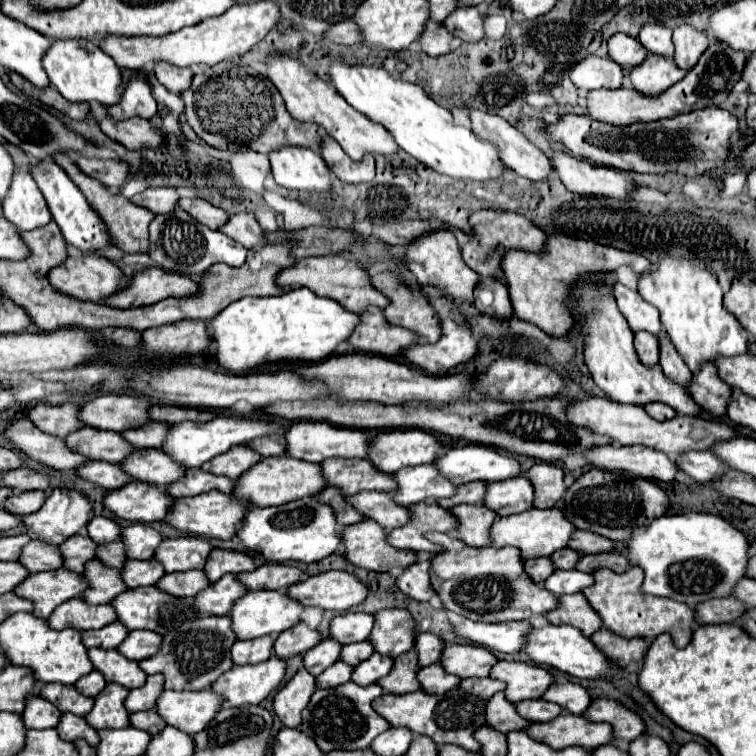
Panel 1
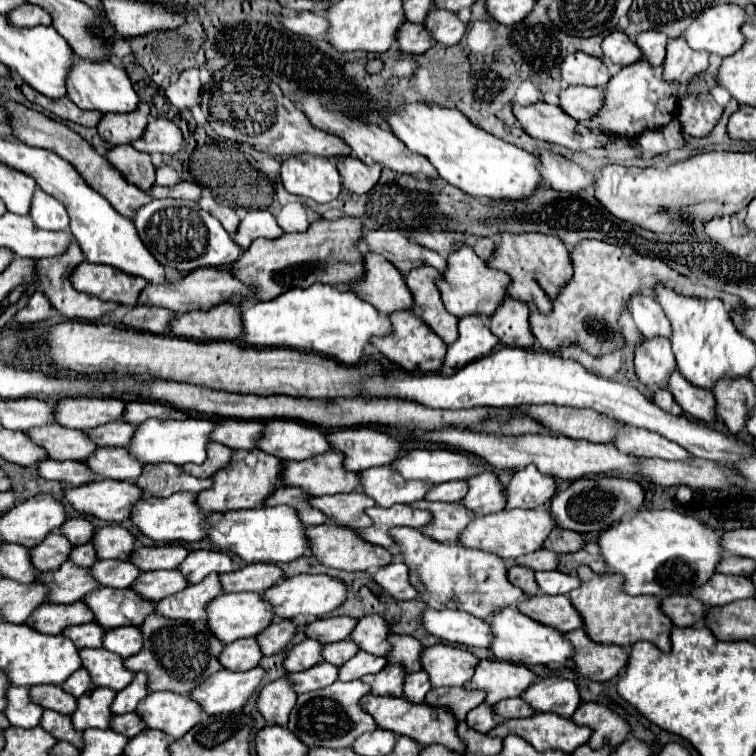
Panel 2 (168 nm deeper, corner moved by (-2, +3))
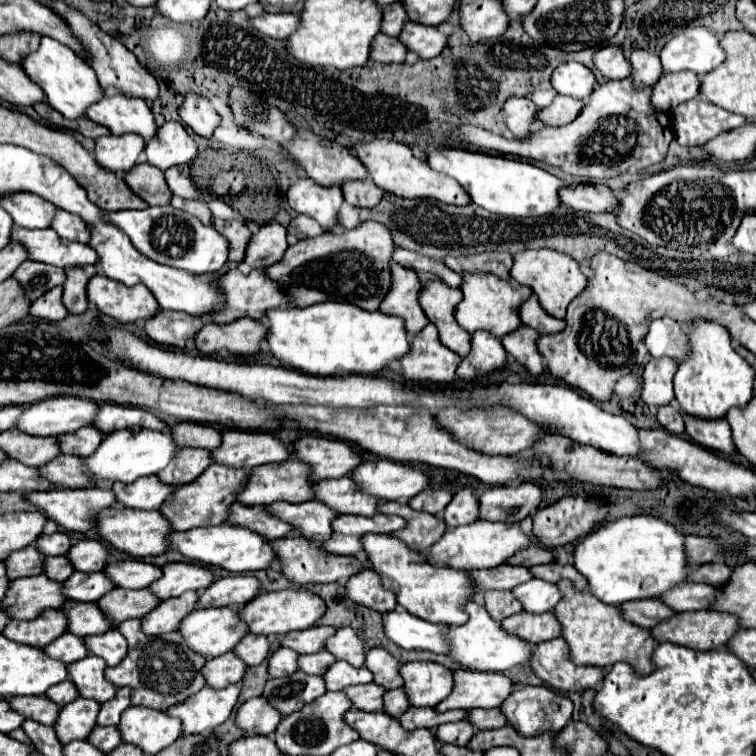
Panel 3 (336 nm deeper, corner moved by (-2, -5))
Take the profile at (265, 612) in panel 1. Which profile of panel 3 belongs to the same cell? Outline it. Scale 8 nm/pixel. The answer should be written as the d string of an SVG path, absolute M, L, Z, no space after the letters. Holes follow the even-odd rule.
M211 607L191 611L177 631L187 641L189 649L211 659L233 651L233 647L247 635L247 625L239 621L235 609Z

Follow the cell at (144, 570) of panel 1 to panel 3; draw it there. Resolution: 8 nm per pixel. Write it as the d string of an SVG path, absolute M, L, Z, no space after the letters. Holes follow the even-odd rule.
M75 571L63 583L63 595L71 601L95 603L95 601L99 601L99 597L103 597L113 587L115 585L103 573L79 573L79 571Z

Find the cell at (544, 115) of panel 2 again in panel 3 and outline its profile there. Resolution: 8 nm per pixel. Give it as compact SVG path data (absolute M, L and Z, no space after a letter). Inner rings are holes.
M509 97L503 103L503 113L505 113L505 125L507 129L519 139L527 137L533 129L535 123L535 103L527 97Z

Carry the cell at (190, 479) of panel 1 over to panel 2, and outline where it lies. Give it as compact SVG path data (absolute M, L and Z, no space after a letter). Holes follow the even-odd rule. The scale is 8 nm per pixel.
M163 463L163 465L145 465L141 477L137 479L137 485L143 489L145 495L151 497L169 497L179 491L191 491L201 493L205 489L211 489L211 479L197 479L181 471L181 467Z

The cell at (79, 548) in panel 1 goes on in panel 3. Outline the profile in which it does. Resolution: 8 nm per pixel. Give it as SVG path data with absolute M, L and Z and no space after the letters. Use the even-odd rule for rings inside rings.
M29 545L27 549L19 549L19 553L11 553L11 557L5 559L7 565L7 577L19 579L27 575L39 575L43 573L43 555L37 551L37 545Z

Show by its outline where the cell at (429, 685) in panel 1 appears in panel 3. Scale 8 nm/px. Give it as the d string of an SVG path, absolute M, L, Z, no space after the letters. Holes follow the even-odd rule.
M395 689L395 691L387 691L383 697L383 711L395 719L399 719L405 711L407 711L409 703L407 703L407 695L403 689Z

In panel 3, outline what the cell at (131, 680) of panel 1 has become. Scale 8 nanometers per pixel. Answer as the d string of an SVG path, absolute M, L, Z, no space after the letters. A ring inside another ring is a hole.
M87 655L85 659L79 659L71 665L67 665L67 673L69 673L73 685L77 687L79 697L93 699L99 703L105 703L111 697L115 697L117 689L103 675L105 667L107 667L105 661L95 655Z

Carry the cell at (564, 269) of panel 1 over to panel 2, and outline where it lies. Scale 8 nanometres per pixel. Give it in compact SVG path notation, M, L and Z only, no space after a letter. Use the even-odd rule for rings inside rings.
M583 239L571 249L569 255L573 261L573 277L567 285L559 289L557 297L551 299L551 313L539 313L535 305L531 305L531 331L541 343L541 347L547 351L557 351L561 341L565 339L579 343L589 355L605 355L619 349L623 345L623 335L617 327L617 319L619 311L623 309L623 303L641 289L653 289L655 283L663 283L665 287L675 289L683 295L719 297L727 307L739 309L741 305L739 297L727 295L723 291L713 291L703 285L695 285L685 275L679 275L677 271L669 269L663 261L643 257L632 247L615 247L603 241Z

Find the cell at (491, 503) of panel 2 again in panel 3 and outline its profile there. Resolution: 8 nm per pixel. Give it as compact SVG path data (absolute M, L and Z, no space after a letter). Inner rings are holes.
M463 489L459 491L451 503L447 505L447 509L443 511L441 519L449 525L449 527L459 527L459 525L469 525L475 521L475 517L479 515L479 501L477 495L471 489Z

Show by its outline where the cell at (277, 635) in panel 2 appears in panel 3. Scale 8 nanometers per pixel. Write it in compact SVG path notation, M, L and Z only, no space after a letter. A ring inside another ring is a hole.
M245 635L239 645L235 645L233 653L249 667L259 665L269 657L269 641L263 635Z

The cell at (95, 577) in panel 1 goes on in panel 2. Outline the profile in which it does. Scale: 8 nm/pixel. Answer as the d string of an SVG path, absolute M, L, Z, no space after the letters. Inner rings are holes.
M65 561L57 571L39 573L37 581L45 581L45 585L51 589L51 603L75 603L83 601L83 597L95 589L99 589L99 583L91 577L89 567L79 567L73 561Z

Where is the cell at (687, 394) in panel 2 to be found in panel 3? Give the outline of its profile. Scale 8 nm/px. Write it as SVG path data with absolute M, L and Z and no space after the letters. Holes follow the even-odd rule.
M683 415L683 419L685 431L697 445L707 447L709 451L721 451L725 455L733 455L737 451L727 421L699 421L687 415Z

